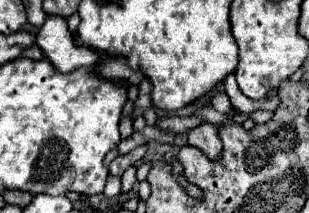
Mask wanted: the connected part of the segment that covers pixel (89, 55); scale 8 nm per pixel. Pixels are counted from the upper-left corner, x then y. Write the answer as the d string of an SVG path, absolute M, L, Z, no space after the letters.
M47 16L45 24L37 32L37 44L61 72L95 66L101 60L95 50L75 42L75 36L71 34L65 18Z

